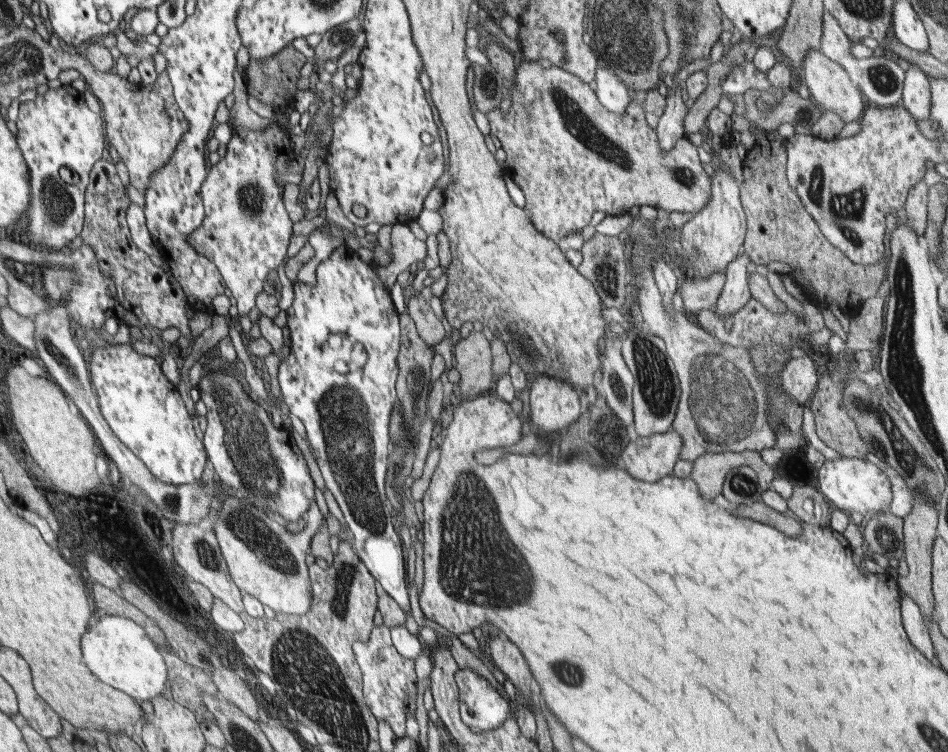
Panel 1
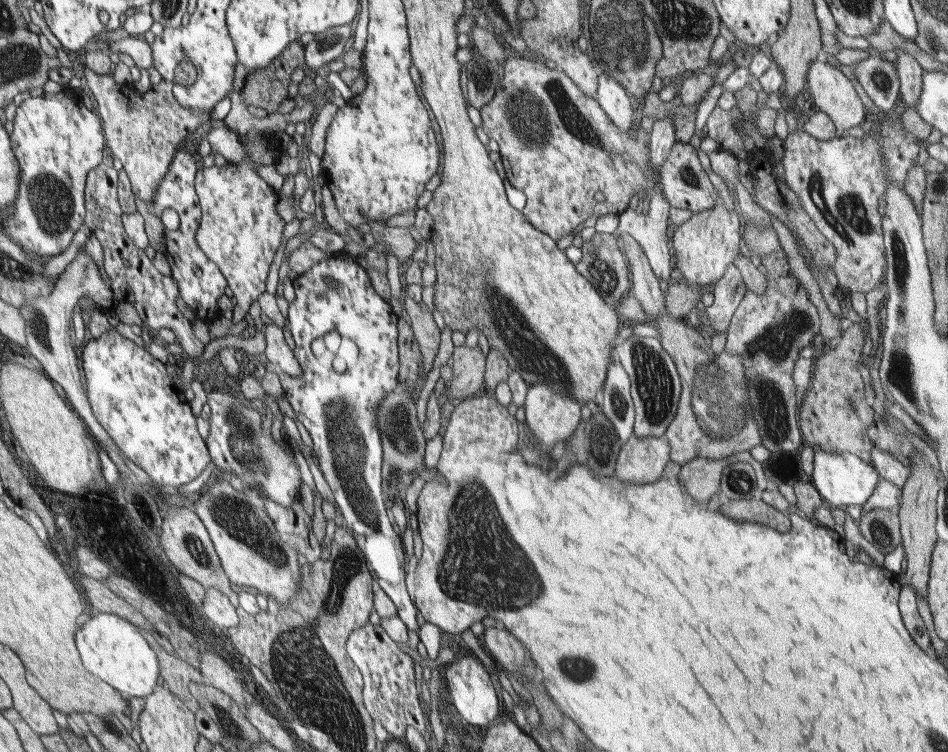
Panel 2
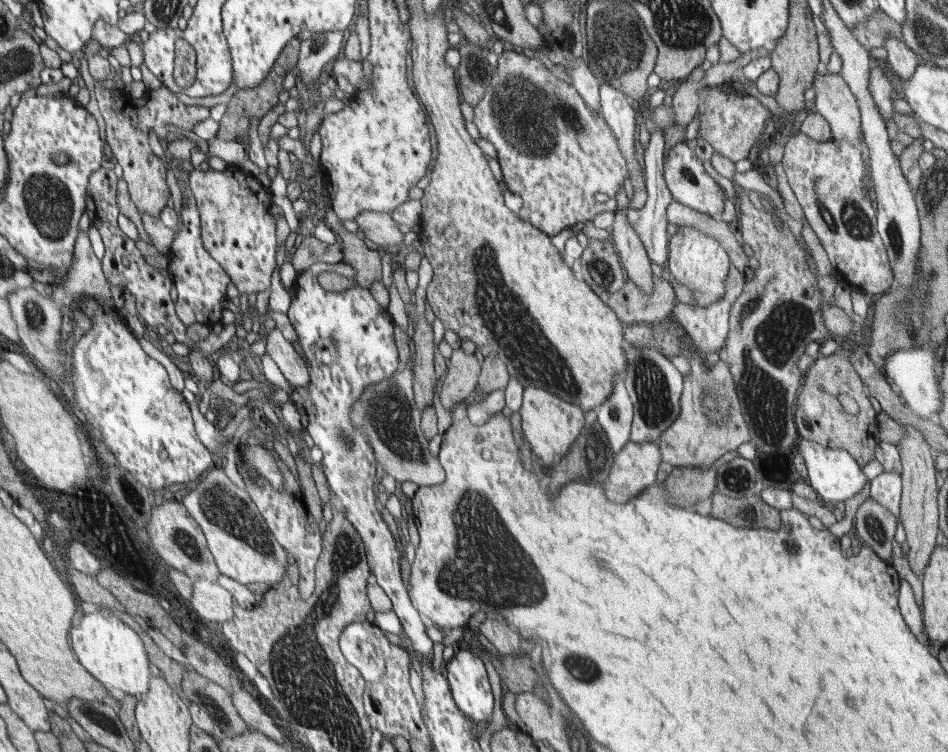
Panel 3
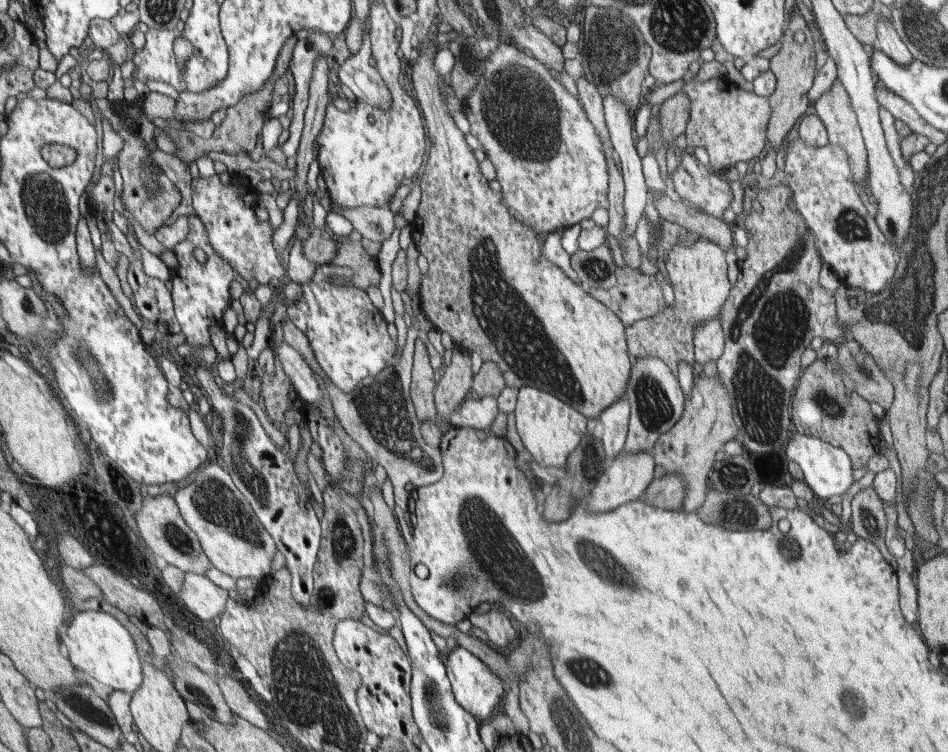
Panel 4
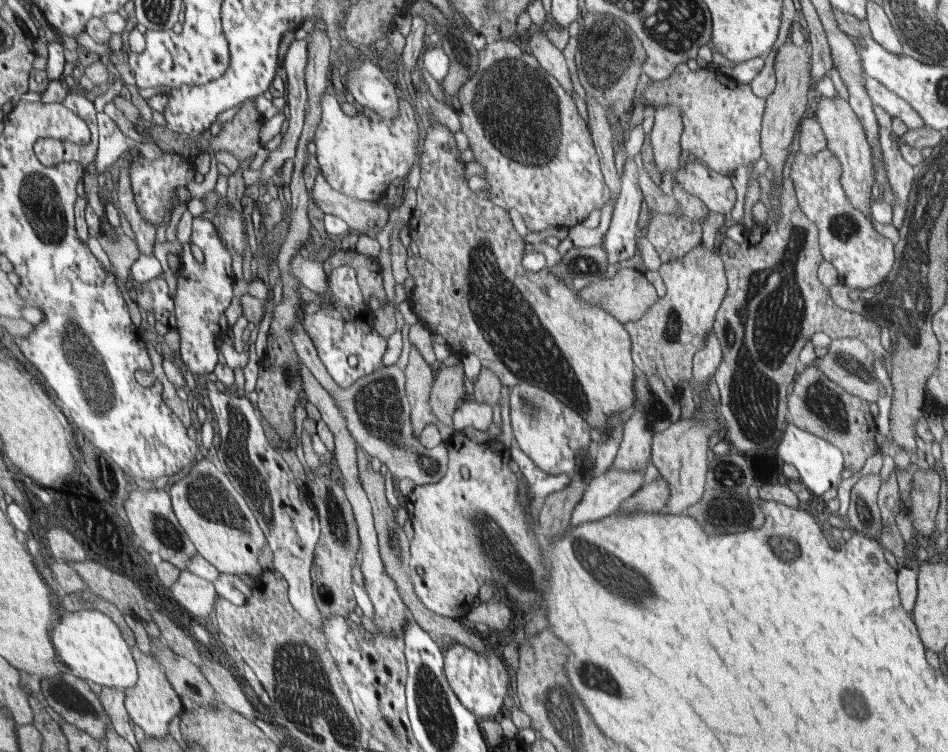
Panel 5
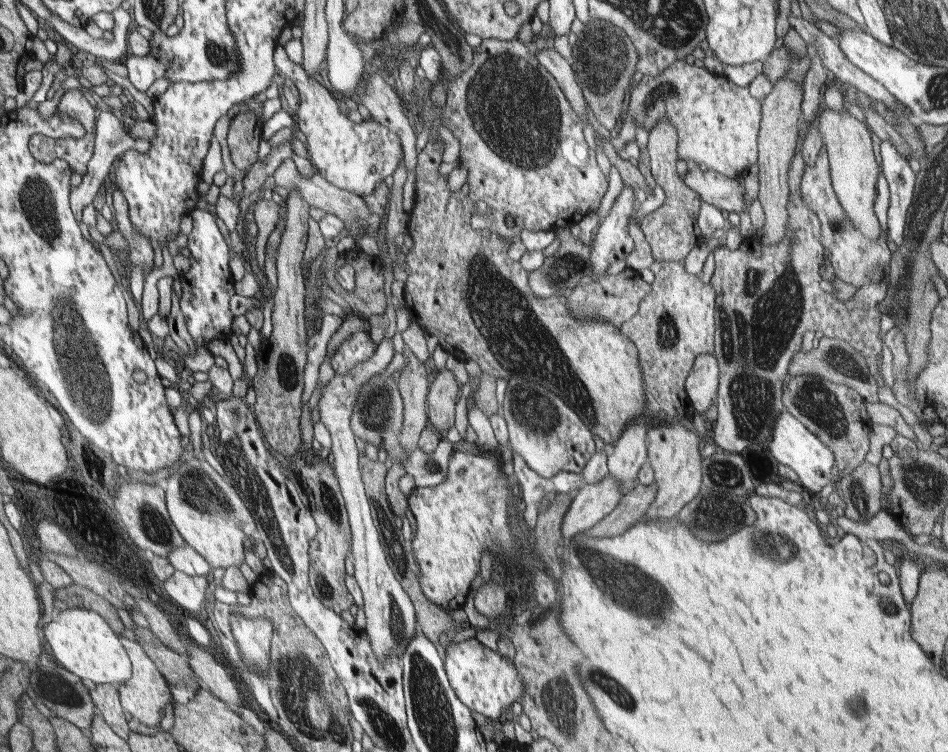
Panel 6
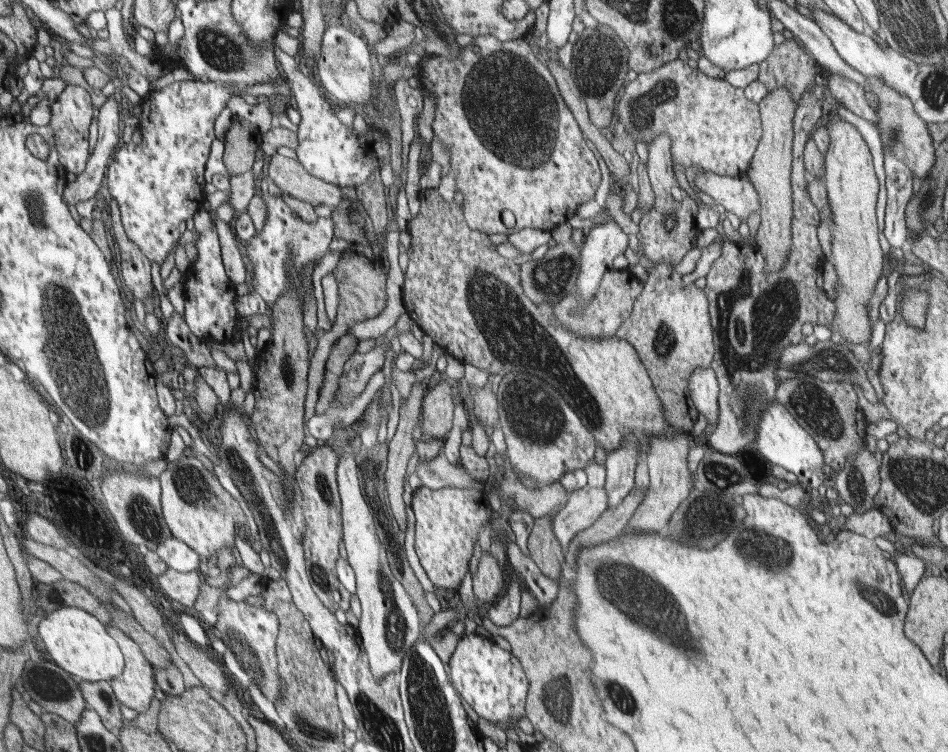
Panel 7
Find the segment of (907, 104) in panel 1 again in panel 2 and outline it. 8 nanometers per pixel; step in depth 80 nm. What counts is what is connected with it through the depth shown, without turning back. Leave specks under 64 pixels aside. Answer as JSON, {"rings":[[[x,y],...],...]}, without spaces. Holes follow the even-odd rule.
{"rings":[[[894,50],[897,62],[894,63],[898,78],[900,78],[900,91],[904,102],[909,107],[915,107],[922,91],[922,68],[918,62],[903,50]]]}

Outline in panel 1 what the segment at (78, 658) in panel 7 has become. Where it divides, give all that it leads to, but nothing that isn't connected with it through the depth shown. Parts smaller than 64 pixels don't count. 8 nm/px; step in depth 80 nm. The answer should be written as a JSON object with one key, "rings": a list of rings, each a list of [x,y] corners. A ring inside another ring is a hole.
{"rings":[[[103,614],[102,617],[98,617],[98,622],[90,625],[90,630],[86,631],[86,636],[82,636],[81,645],[84,649],[85,663],[93,674],[105,684],[112,685],[113,688],[133,696],[137,702],[151,701],[160,696],[160,692],[164,690],[166,680],[168,680],[168,668],[164,663],[164,658],[156,650],[150,636],[144,632],[144,627],[136,624],[135,621],[122,616]]]}

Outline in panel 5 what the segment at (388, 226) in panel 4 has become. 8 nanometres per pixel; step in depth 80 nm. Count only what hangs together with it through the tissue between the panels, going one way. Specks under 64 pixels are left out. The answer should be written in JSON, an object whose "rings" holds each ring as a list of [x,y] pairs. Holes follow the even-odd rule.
{"rings":[[[318,172],[311,197],[314,204],[326,215],[342,217],[352,231],[376,236],[386,226],[390,207],[376,202],[350,199],[330,186],[329,182]]]}

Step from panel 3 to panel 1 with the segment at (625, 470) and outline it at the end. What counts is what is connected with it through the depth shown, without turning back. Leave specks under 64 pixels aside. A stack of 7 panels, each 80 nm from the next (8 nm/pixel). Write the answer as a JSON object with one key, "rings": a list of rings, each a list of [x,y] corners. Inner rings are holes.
{"rings":[[[674,429],[647,437],[633,435],[622,453],[622,467],[638,480],[656,482],[672,474],[683,446],[682,436]]]}

